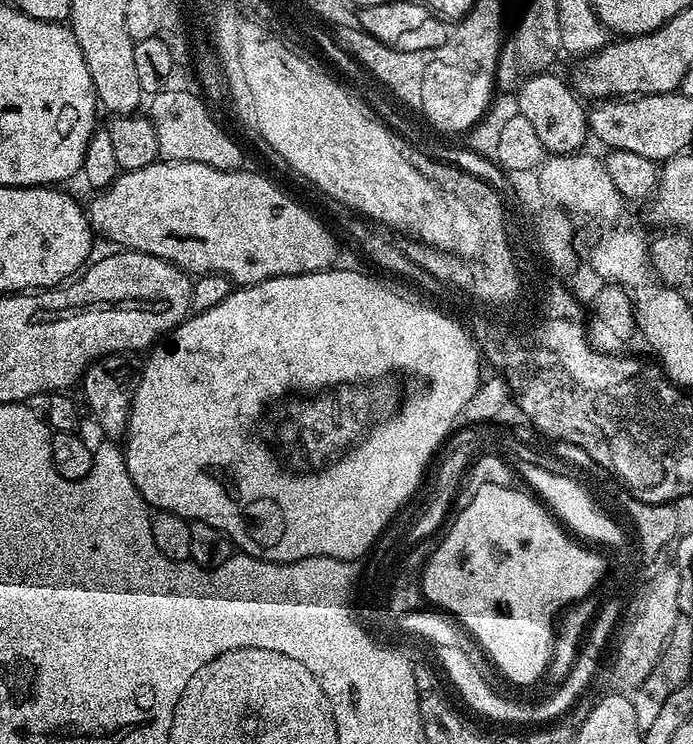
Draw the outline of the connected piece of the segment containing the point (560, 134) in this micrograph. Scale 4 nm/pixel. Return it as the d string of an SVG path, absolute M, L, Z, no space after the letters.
M545 70L529 75L519 85L520 93L515 93L514 99L519 115L526 117L530 126L534 126L538 142L544 147L545 153L570 157L583 149L580 147L583 146L584 139L589 139L588 115L585 108L580 106L581 101L574 95L571 87L565 81L563 84L558 77L551 76L552 74Z

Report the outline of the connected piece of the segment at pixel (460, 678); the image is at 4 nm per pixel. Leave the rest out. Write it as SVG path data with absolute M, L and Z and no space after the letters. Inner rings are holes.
M605 601L603 606L597 611L595 619L592 620L590 627L587 630L586 635L579 647L579 652L576 653L576 661L573 664L573 668L569 672L569 676L565 680L565 688L560 690L559 695L555 696L555 699L551 699L547 695L543 697L544 707L538 707L534 710L527 710L522 707L519 699L507 700L504 696L499 696L494 689L488 685L487 675L483 671L474 668L470 658L467 656L466 651L462 650L456 652L458 649L452 645L439 645L435 649L436 660L438 661L439 667L443 667L448 664L447 670L443 672L443 675L452 672L452 677L447 680L450 685L453 680L456 680L455 684L451 686L454 688L457 684L460 684L459 690L455 691L455 695L458 697L461 692L464 695L461 696L460 700L468 696L469 709L474 710L480 716L485 716L488 720L497 720L500 724L535 724L536 726L547 725L548 722L544 719L544 716L548 716L552 721L560 718L563 712L568 712L576 704L576 699L583 694L588 688L588 683L596 676L596 667L600 664L600 655L604 652L604 647L608 644L608 635L612 632L612 627L615 626L616 620L621 615L621 611L613 609L613 603Z

